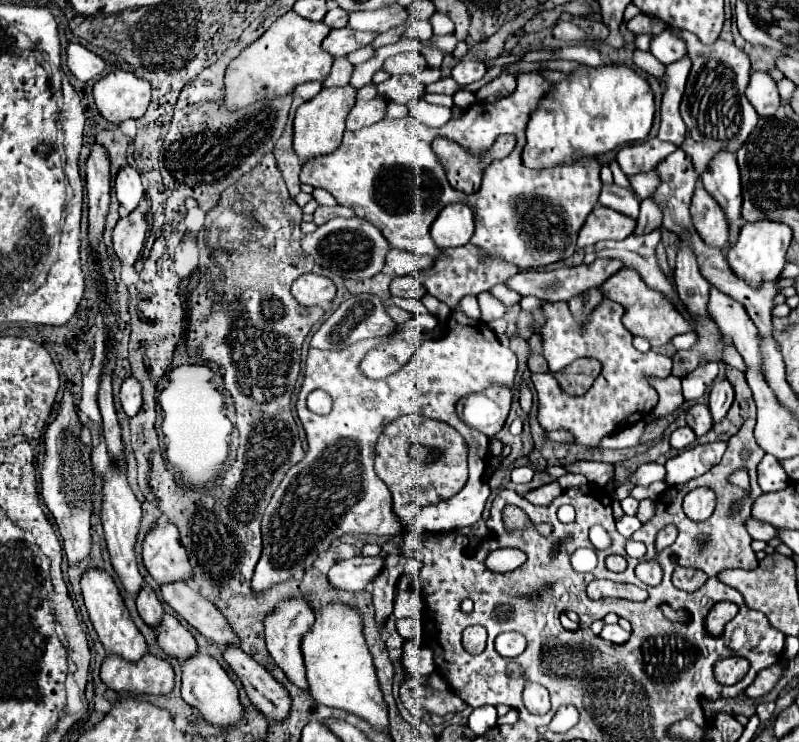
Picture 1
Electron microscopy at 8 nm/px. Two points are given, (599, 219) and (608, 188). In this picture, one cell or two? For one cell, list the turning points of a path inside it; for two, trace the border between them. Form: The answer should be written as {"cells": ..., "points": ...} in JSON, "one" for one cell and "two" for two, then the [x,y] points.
{"cells":"two","points":[[598,204],[601,204],[605,207],[610,207],[610,210],[619,211],[619,213],[628,215],[630,218],[636,220]]}

